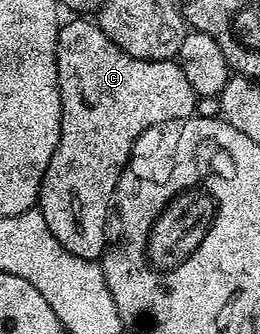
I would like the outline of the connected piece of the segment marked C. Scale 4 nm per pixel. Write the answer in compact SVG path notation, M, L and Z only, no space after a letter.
M73 18L60 25L57 30L57 81L59 82L59 94L61 95L61 137L59 146L55 146L55 154L51 154L51 162L43 174L41 183L41 195L39 197L39 210L51 230L55 234L62 246L71 254L75 254L84 260L97 260L98 257L106 251L105 248L105 223L111 220L111 205L115 200L117 183L121 177L121 171L125 169L125 163L133 153L133 144L147 130L156 124L166 124L172 120L185 120L187 117L194 115L194 108L198 97L191 90L191 82L187 82L187 74L183 74L180 64L173 60L140 60L134 56L129 56L107 34L103 34L101 27L89 18Z

